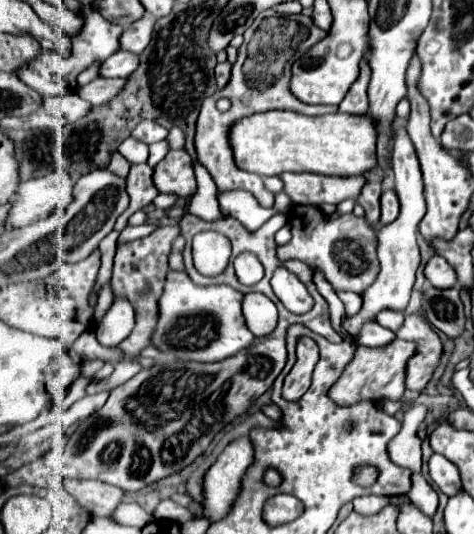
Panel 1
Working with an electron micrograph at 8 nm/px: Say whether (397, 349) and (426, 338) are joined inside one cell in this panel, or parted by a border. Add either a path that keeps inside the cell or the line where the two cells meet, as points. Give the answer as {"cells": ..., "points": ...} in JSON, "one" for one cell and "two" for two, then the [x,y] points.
{"cells":"two","points":[[397,337],[403,338],[407,341],[416,342],[416,353],[409,359],[409,362],[406,366],[406,390]]}

